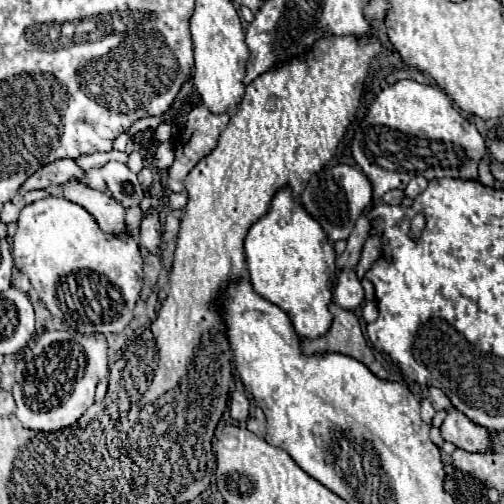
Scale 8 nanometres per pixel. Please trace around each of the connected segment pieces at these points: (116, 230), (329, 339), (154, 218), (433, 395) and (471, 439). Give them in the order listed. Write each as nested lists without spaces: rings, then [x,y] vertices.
[[[68,181],[62,185],[62,195],[84,207],[98,223],[98,227],[108,233],[108,235],[120,235],[126,231],[126,209],[116,201],[116,199],[110,199],[108,195],[102,195],[102,191],[94,191],[82,183],[76,183],[74,181]]]
[[[330,303],[330,313],[334,313],[334,321],[328,333],[316,339],[302,339],[300,343],[302,351],[308,355],[318,353],[318,351],[344,353],[362,361],[376,377],[386,379],[386,371],[382,363],[376,363],[376,357],[362,335],[362,329],[354,311],[348,311],[348,309],[338,307],[336,303]]]
[[[152,205],[148,215],[142,215],[140,221],[140,245],[152,253],[156,253],[160,249],[162,243],[162,225],[158,219],[158,209]]]
[[[428,387],[428,399],[436,411],[440,411],[440,409],[448,411],[450,409],[450,399],[446,399],[446,395],[436,387]]]
[[[450,409],[440,431],[442,431],[442,437],[454,443],[458,449],[464,449],[470,453],[492,453],[494,451],[492,433],[484,427],[478,427],[476,423],[470,423],[466,415],[454,409]]]

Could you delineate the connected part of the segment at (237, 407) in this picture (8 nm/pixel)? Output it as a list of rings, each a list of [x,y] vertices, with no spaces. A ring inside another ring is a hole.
[[[234,391],[230,401],[228,401],[228,411],[230,411],[230,417],[234,421],[246,421],[248,415],[250,415],[250,401],[244,393],[240,391]]]

